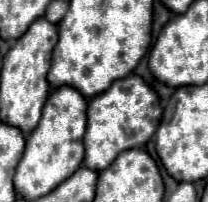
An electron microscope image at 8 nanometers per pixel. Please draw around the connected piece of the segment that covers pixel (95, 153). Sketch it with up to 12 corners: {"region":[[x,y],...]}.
{"region":[[131,74],[89,100],[85,166],[143,148],[157,94]]}

